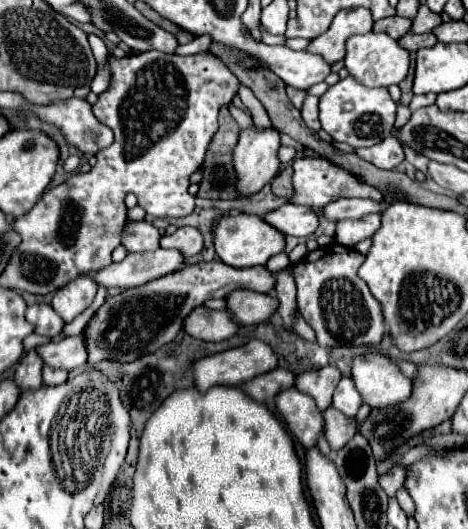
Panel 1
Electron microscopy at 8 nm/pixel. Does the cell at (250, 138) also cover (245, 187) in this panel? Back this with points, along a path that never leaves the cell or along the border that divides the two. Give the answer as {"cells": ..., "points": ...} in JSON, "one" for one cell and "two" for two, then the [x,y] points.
{"cells":"one","points":[[245,142]]}

